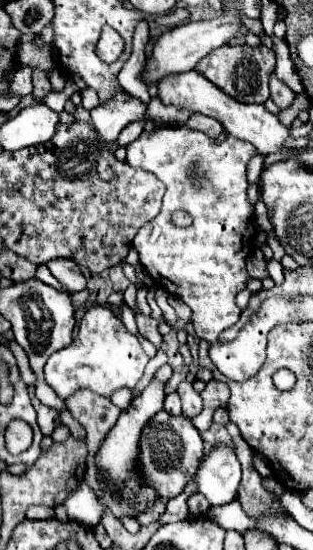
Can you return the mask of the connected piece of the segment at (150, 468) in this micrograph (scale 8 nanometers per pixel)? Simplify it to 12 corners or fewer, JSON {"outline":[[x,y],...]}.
{"outline":[[160,410],[140,434],[138,470],[162,500],[196,476],[204,446]]}

